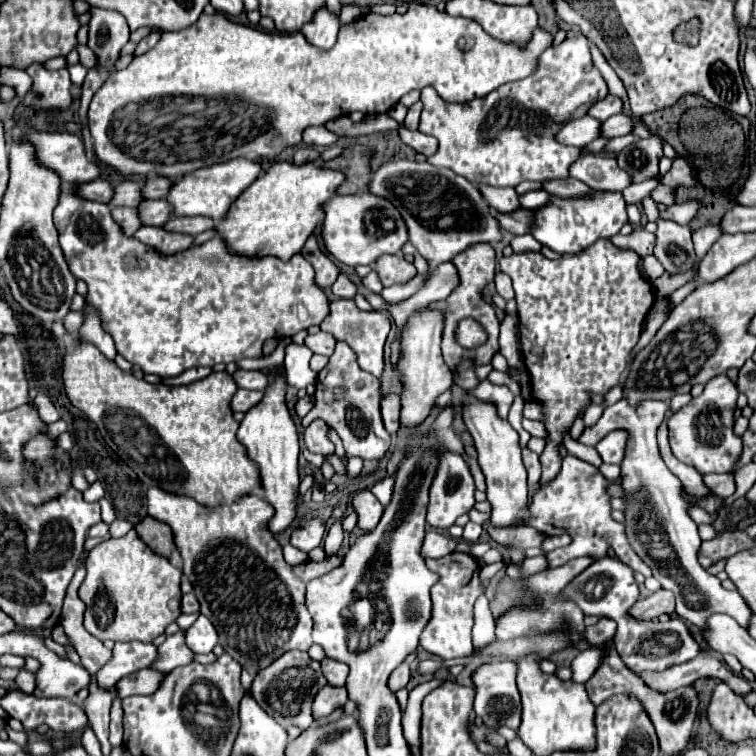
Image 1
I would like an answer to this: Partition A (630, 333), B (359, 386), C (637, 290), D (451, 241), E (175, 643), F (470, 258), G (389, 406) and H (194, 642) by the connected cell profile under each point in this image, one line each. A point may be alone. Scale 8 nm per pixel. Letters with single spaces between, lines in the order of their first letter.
A C
B
D
E
F
G
H

